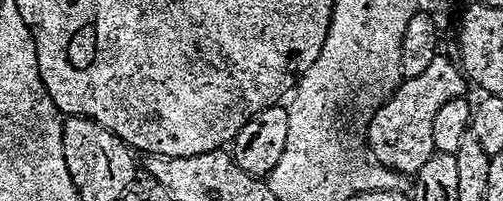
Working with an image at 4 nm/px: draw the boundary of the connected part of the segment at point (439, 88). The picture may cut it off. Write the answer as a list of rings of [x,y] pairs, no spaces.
[[[439,53],[419,77],[411,77],[397,85],[396,91],[385,100],[384,105],[373,114],[367,132],[369,154],[375,163],[398,171],[403,177],[413,177],[419,169],[433,156],[435,141],[431,138],[435,126],[435,113],[447,105],[447,101],[455,101],[466,94],[467,80],[465,72],[456,62],[453,63]]]

